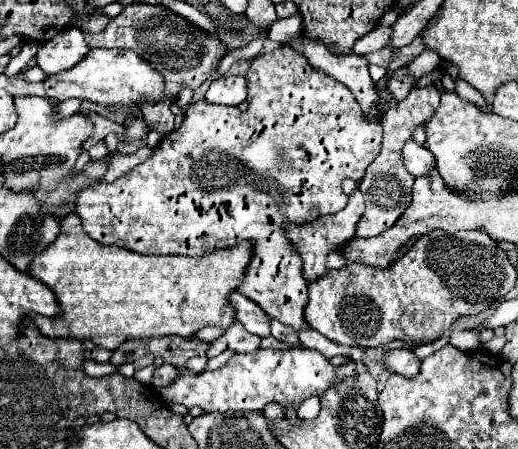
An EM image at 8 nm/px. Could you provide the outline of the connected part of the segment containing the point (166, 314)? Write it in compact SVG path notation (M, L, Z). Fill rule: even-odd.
M69 212L61 218L59 238L33 258L31 276L47 284L59 298L63 316L45 318L31 316L35 326L47 338L75 338L91 340L93 344L115 350L131 338L149 338L149 336L181 336L189 338L203 326L229 328L235 322L235 308L229 302L229 294L237 290L241 278L245 276L247 264L253 256L253 244L243 240L235 248L217 250L207 256L145 256L131 252L119 246L103 246L87 236L81 226L81 220L75 212Z

